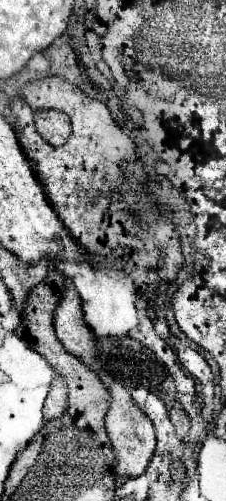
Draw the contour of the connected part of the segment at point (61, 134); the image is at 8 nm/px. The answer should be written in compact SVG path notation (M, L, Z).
M36 110L34 120L40 136L52 146L62 146L72 132L68 116L60 110Z

